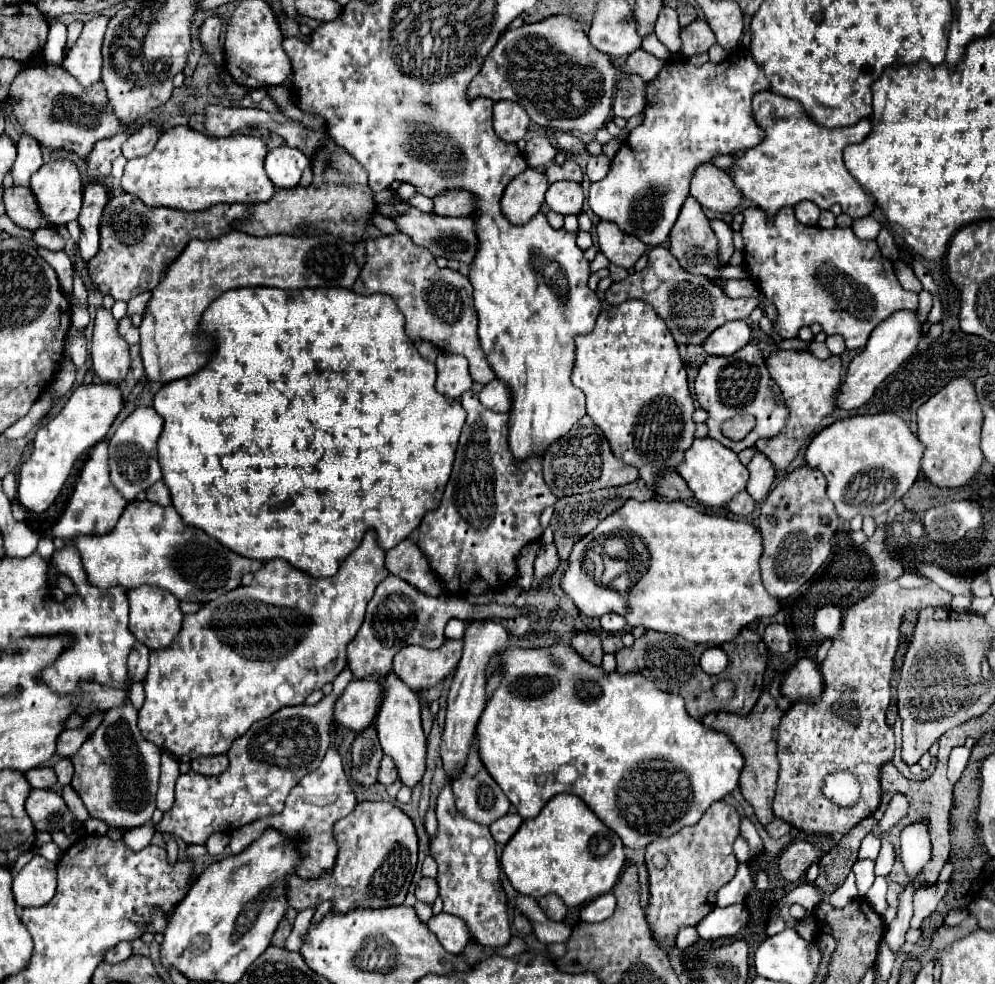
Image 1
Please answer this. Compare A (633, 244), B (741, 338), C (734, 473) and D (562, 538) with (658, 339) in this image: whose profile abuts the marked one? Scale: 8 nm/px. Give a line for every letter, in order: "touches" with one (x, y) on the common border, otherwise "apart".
A: apart
B: apart
C: touches (683, 454)
D: touches (647, 482)

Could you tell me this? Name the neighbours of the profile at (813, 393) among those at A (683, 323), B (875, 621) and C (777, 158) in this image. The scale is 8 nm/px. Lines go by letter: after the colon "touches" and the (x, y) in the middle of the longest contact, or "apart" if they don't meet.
A: apart
B: apart
C: apart

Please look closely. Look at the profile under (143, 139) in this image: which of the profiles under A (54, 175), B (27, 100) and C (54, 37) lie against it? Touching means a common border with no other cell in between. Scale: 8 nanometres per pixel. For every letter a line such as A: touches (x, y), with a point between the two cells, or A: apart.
A: apart
B: touches (139, 129)
C: apart

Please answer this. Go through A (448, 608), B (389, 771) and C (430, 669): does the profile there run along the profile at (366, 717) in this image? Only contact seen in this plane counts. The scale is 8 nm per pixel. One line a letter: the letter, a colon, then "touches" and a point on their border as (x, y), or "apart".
A: touches (365, 678)
B: apart
C: apart

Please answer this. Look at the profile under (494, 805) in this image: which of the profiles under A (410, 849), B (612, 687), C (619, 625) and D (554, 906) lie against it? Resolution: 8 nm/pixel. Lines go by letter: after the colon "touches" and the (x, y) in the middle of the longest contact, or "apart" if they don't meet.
A: apart
B: touches (490, 774)
C: apart
D: apart

